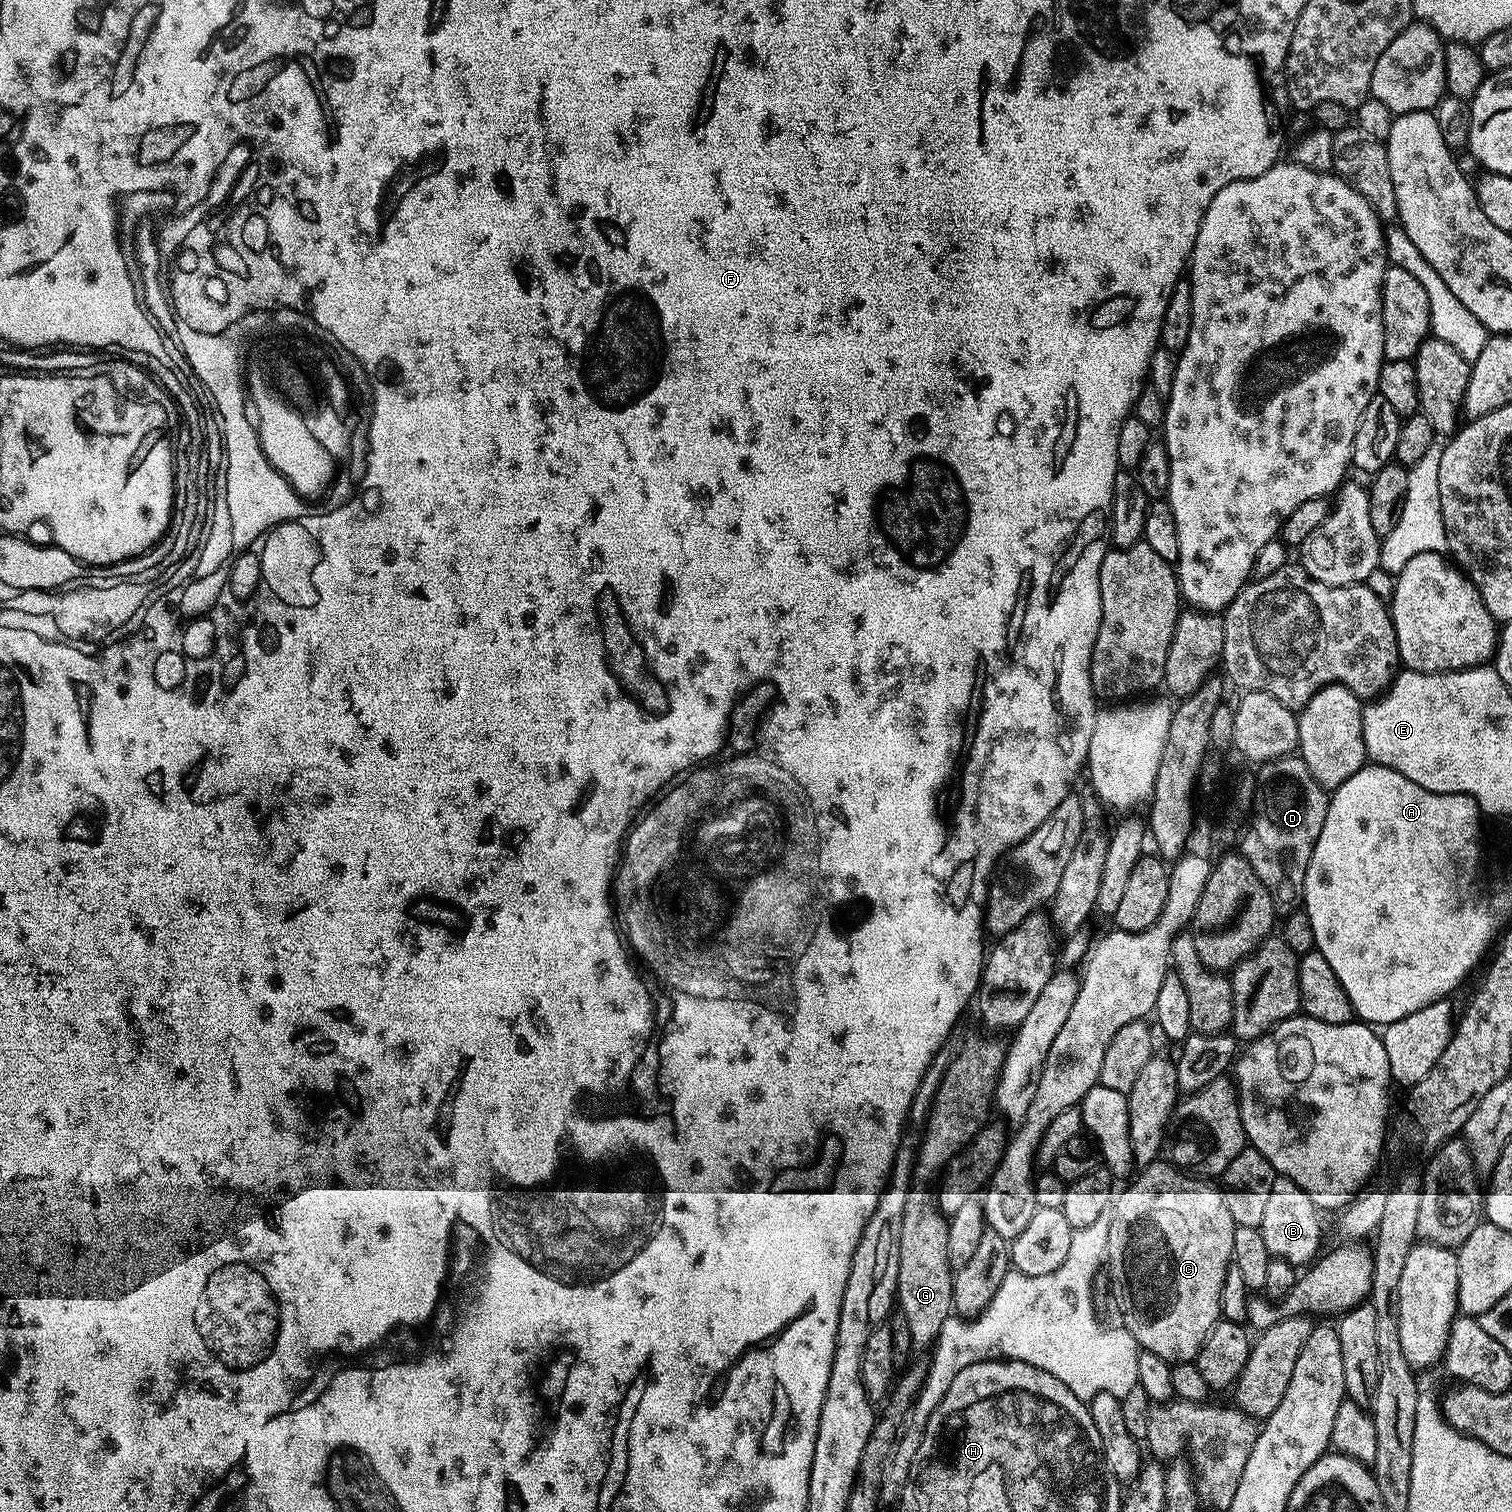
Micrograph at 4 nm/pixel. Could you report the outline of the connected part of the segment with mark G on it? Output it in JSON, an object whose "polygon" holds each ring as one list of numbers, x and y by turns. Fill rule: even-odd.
{"polygon":[[922,1197,909,1199,902,1226,898,1250,898,1282,896,1300,898,1312,905,1316,906,1326,912,1335,913,1349,927,1349,940,1335,942,1326,952,1311,952,1278,954,1266,948,1260,948,1220,934,1210]]}

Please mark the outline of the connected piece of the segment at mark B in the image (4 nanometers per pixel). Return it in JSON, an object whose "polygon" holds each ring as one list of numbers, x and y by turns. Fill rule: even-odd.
{"polygon":[[1277,1175,1259,1226,1262,1242,1266,1242,1268,1253,1273,1258,1285,1260,1286,1263,1293,1266,1311,1265,1321,1251,1319,1215,1321,1216,1321,1213,1315,1202,1294,1181,1286,1179,1285,1176]]}

